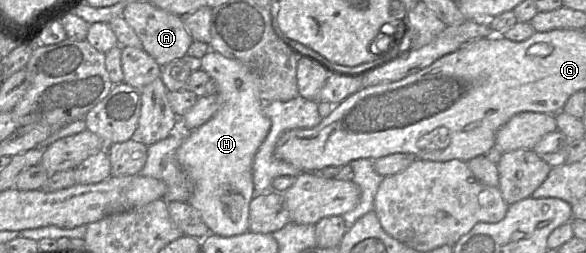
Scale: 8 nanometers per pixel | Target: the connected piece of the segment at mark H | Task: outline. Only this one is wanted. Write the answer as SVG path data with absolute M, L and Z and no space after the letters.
M209 50L201 58L201 70L216 82L219 109L206 123L186 132L177 150L177 160L193 182L188 203L200 212L210 234L231 237L249 231L249 205L254 197L253 160L271 121L264 114L259 77L247 65Z

